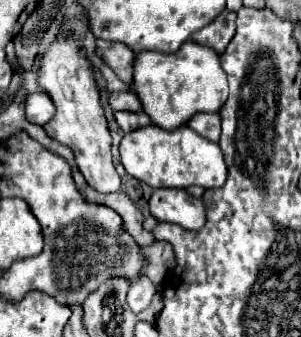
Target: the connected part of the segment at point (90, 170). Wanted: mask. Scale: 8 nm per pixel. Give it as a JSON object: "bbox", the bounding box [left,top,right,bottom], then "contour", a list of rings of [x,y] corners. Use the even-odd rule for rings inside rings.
{"bbox":[38,35,120,193],"contour":[[[56,35],[56,39],[50,43],[48,51],[42,57],[38,69],[38,85],[50,95],[56,107],[54,117],[44,125],[46,133],[74,151],[76,165],[92,189],[100,193],[118,191],[120,177],[112,163],[112,137],[106,125],[104,107],[100,103],[100,87],[94,79],[92,63],[80,53],[80,47],[74,43],[74,39],[66,35]]]}

